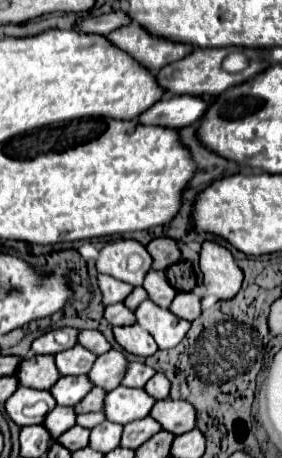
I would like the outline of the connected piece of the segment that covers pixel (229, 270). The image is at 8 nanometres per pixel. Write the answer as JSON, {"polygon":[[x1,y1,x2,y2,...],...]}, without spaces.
{"polygon":[[205,240,199,262,207,294,215,294,221,300,233,298,243,284,243,270,237,266,229,248,215,240]]}

